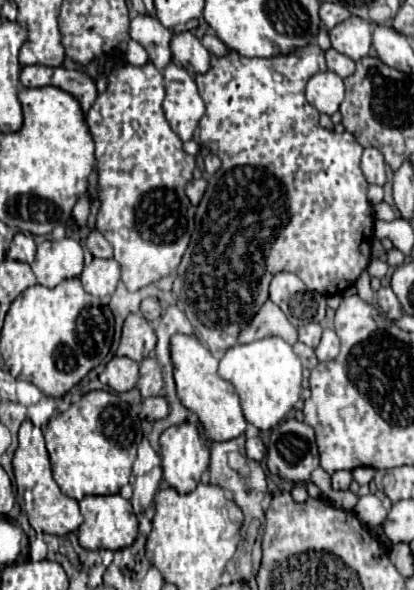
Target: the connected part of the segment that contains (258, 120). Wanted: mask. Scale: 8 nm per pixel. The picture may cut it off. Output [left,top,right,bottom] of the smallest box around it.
[172,46,374,350]

